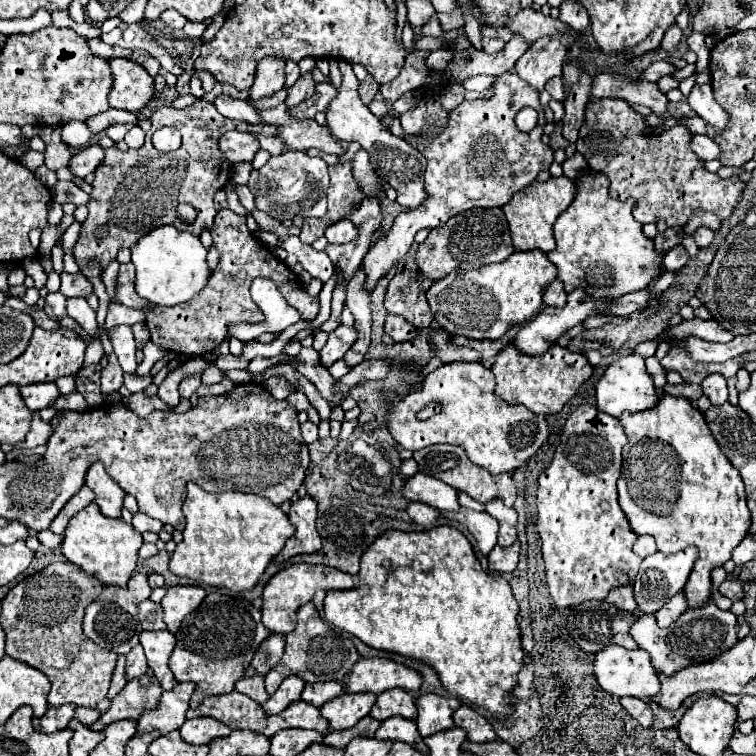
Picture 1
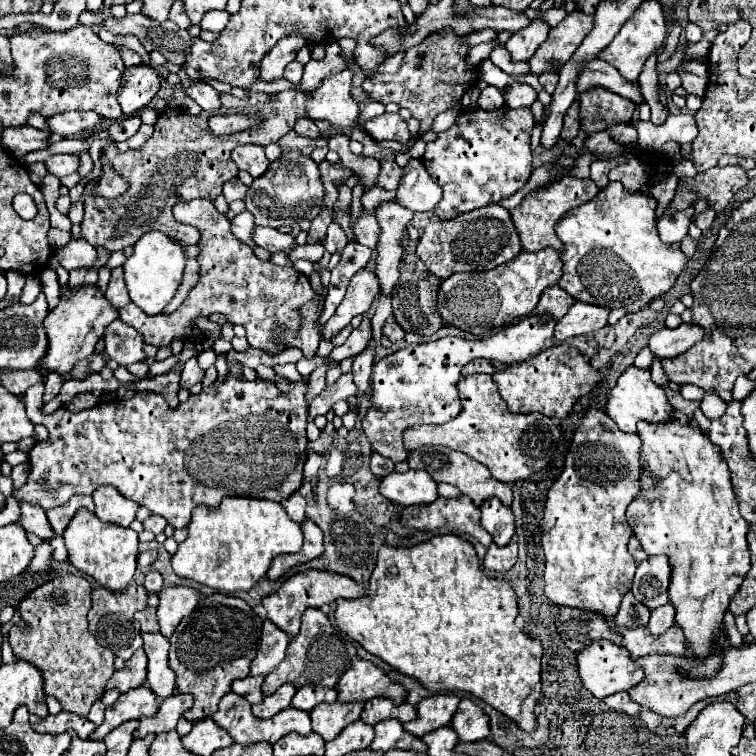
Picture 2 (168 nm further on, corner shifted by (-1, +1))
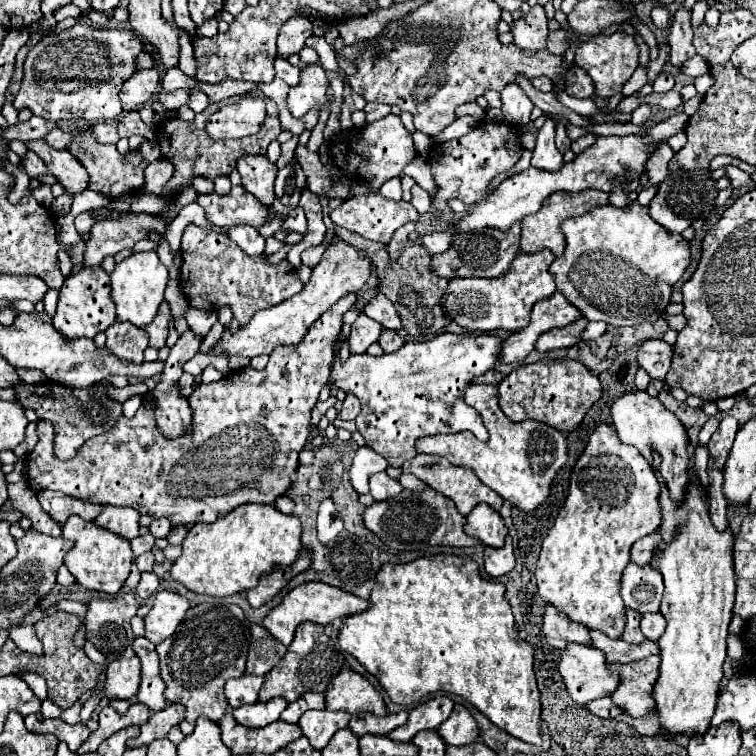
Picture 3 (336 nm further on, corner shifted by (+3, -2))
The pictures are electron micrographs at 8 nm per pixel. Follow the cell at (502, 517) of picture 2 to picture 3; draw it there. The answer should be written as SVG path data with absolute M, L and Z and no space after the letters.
M479 503L467 517L465 517L465 531L471 537L477 537L485 545L503 547L503 539L507 535L507 527L497 511L491 511L487 503Z

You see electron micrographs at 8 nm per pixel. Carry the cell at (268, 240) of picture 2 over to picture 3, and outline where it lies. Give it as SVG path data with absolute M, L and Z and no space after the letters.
M237 225L237 227L229 227L227 235L247 253L247 255L261 255L265 249L265 239L259 235L257 229L247 227L247 225Z

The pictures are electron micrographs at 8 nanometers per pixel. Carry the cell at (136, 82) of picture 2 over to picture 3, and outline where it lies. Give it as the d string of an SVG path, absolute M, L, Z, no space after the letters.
M147 69L147 71L135 71L123 85L119 97L125 111L135 109L137 105L143 105L151 101L159 87L159 71Z

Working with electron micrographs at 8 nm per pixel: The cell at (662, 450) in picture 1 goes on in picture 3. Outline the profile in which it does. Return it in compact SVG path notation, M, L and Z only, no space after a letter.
M655 473L661 481L661 497L659 503L663 507L663 523L659 527L663 535L661 549L651 559L651 567L661 571L665 579L665 595L661 601L661 613L667 619L667 629L659 637L659 679L653 687L655 697L655 711L659 715L659 723L665 733L669 735L703 735L709 729L711 715L715 713L717 693L723 679L723 661L727 657L727 627L733 617L733 603L735 603L735 571L733 571L733 533L717 531L715 525L709 519L709 511L705 507L707 495L703 493L701 485L693 479L693 483L687 487L685 499L679 507L673 507L669 499L667 485L663 483L661 475Z

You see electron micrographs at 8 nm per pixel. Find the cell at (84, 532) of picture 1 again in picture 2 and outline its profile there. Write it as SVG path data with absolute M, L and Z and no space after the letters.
M81 508L69 522L67 530L63 532L63 540L69 552L69 562L95 578L101 586L109 590L123 590L131 582L135 568L137 568L137 548L139 538L137 532L131 528L119 528L119 524L103 524L93 512Z

